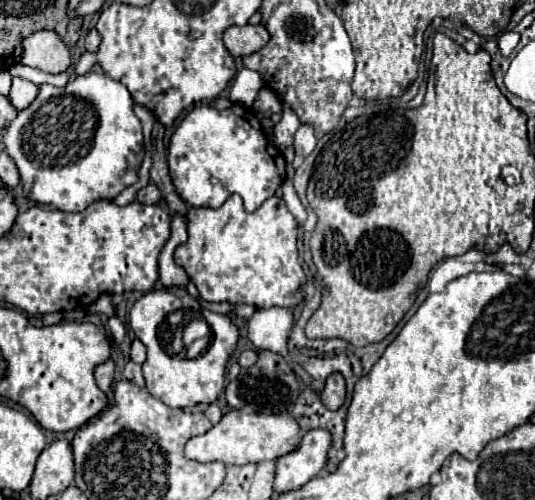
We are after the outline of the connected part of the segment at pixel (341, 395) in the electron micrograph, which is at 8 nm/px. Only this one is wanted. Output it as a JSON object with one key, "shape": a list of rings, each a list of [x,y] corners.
{"shape":[[[332,373],[326,379],[326,385],[324,385],[324,391],[322,391],[320,399],[322,399],[322,403],[328,409],[340,409],[344,405],[344,399],[346,399],[346,383],[344,383],[344,377],[340,373]]]}

